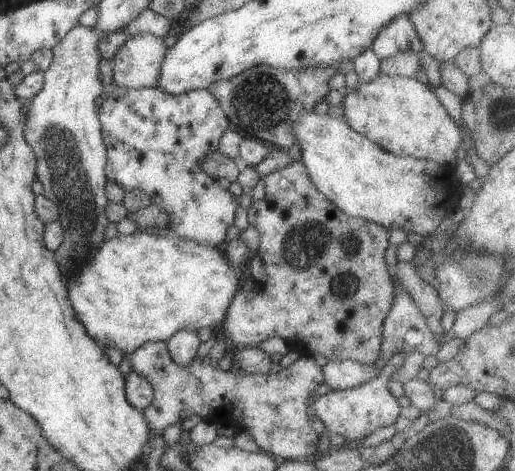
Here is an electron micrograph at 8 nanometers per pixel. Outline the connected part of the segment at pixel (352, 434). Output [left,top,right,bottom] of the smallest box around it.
[311,353,407,445]

